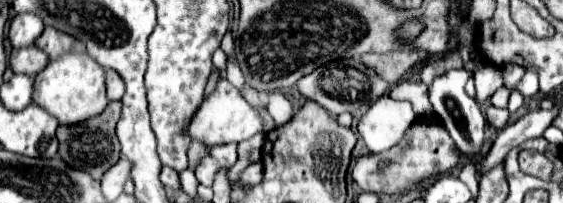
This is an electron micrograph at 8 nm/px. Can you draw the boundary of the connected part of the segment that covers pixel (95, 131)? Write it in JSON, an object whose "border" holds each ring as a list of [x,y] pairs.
{"border":[[[112,101],[108,103],[108,107],[96,115],[90,117],[88,121],[80,121],[76,125],[60,125],[58,127],[58,155],[62,157],[62,161],[66,161],[66,165],[72,165],[74,169],[82,169],[86,173],[90,173],[96,181],[100,181],[100,177],[104,175],[104,171],[108,171],[118,159],[120,159],[120,145],[118,145],[118,137],[114,133],[114,127],[120,119],[120,101]]]}

